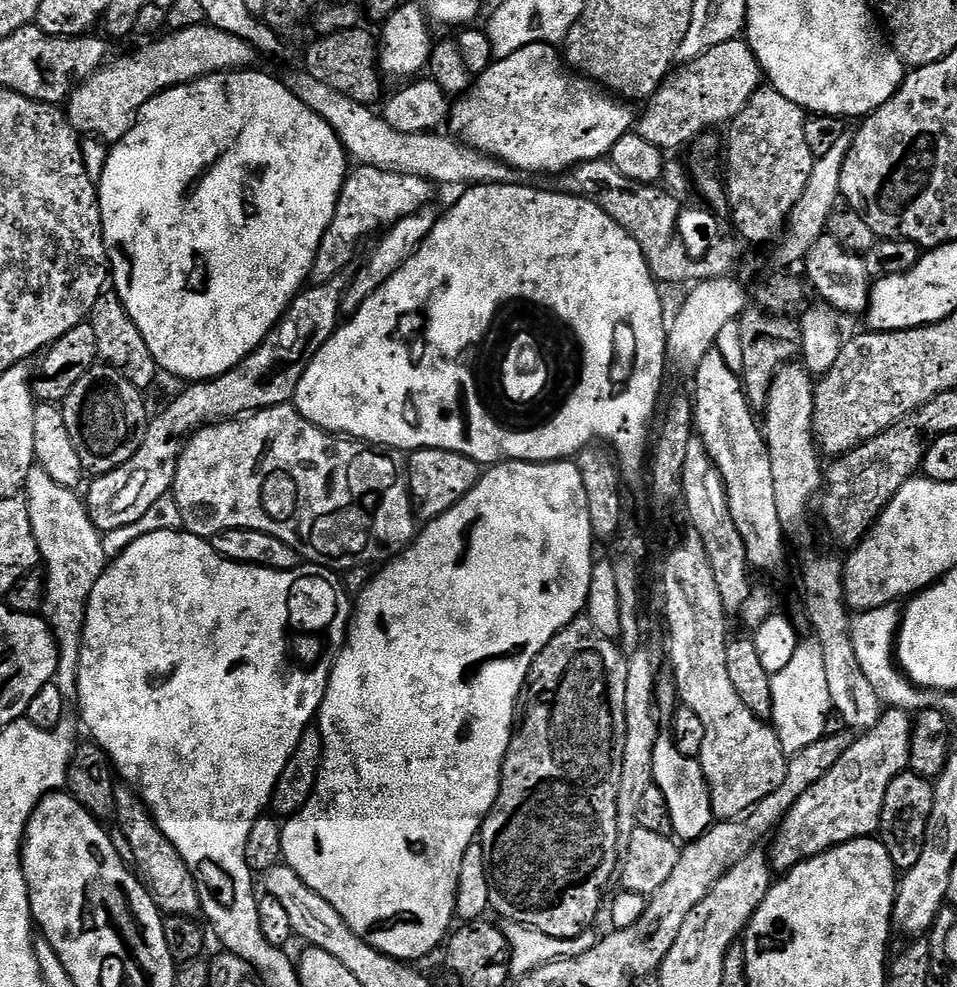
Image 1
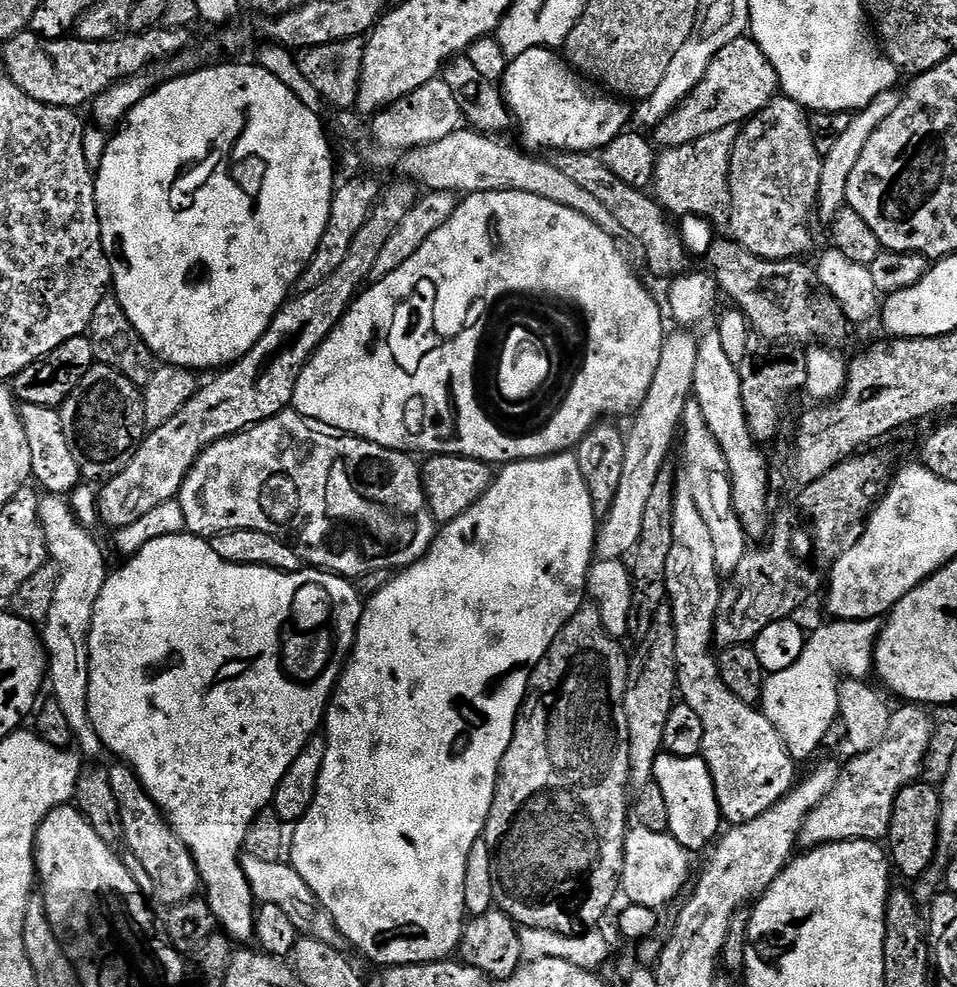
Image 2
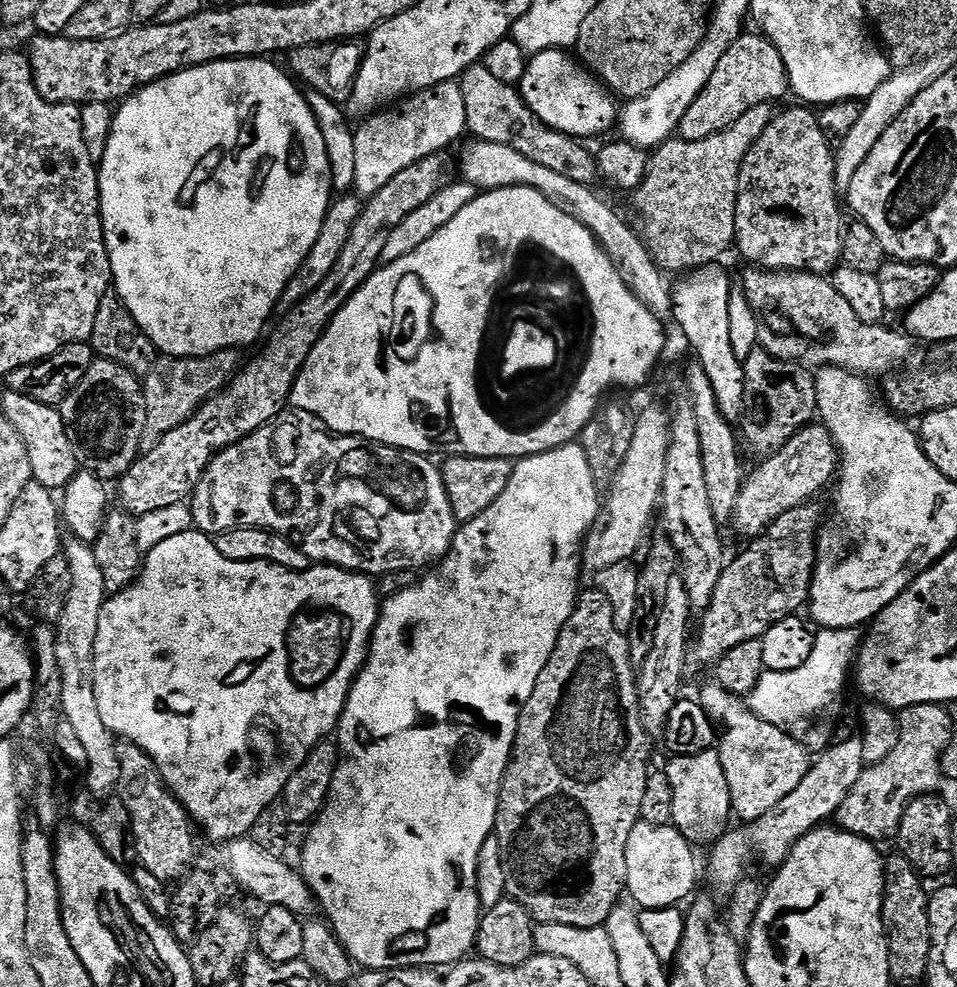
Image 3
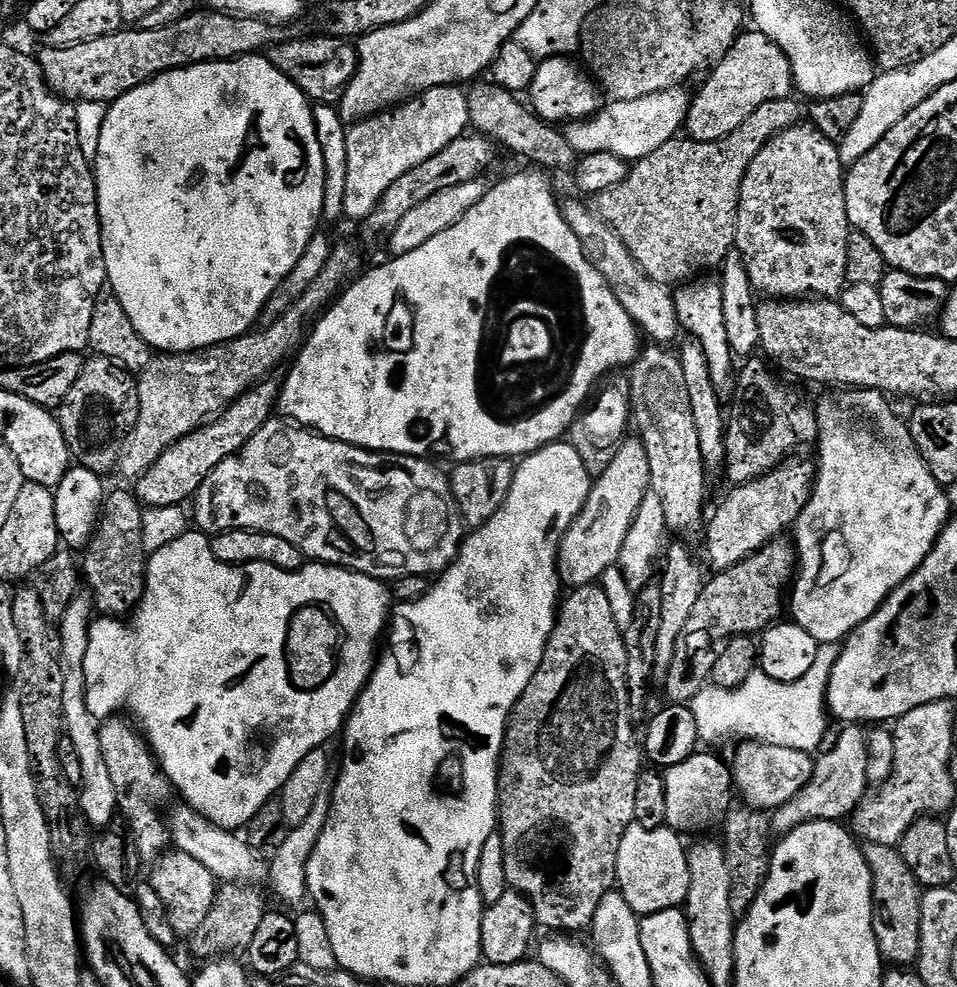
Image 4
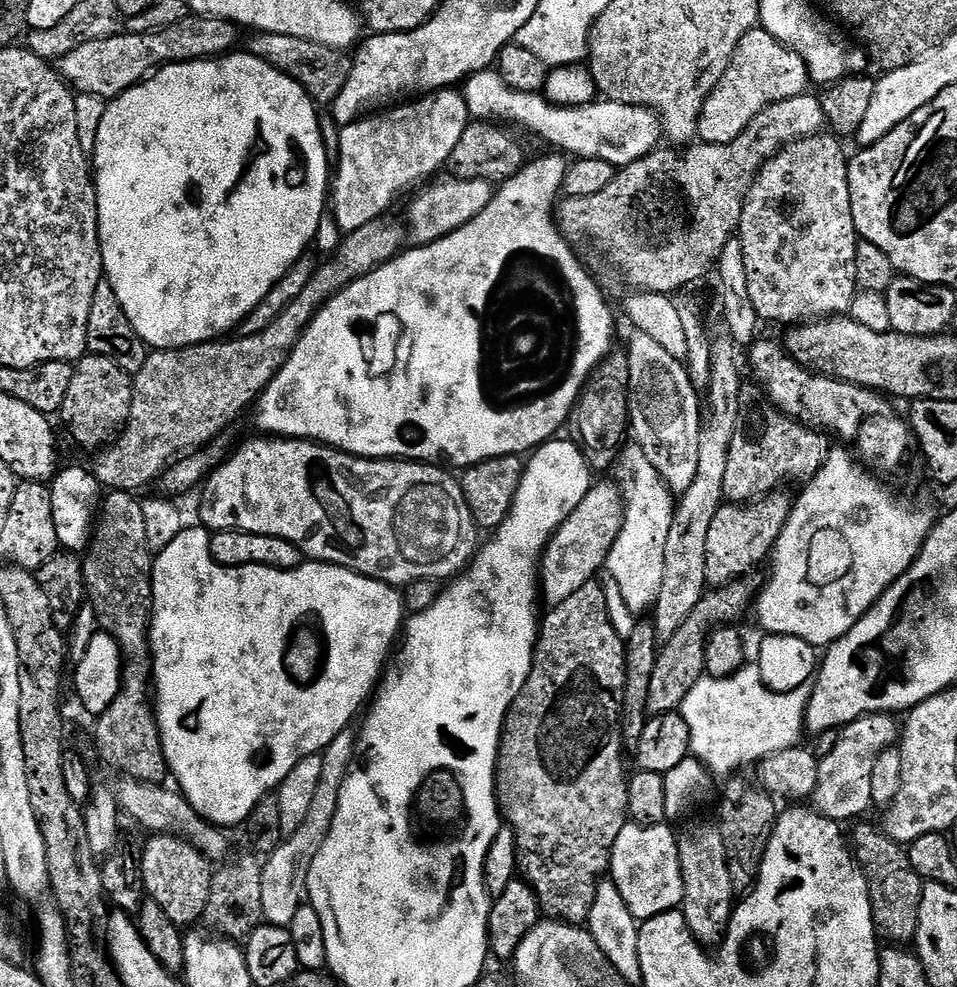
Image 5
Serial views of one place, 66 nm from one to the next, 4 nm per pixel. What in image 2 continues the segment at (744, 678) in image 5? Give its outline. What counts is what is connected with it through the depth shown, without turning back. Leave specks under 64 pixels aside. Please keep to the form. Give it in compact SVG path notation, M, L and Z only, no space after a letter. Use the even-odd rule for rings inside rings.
M877 619L875 620L832 620L820 628L816 628L813 630L813 632L810 632L810 635L807 637L807 640L805 641L805 644L803 646L803 652L799 655L799 658L796 662L794 662L794 665L788 667L786 670L782 670L781 672L774 672L771 673L765 679L764 686L760 694L759 703L762 705L762 711L764 716L776 729L778 729L780 736L784 740L784 744L787 746L787 750L791 755L793 756L793 759L796 760L802 760L802 758L808 757L810 754L814 753L818 746L823 742L824 738L827 736L830 728L833 726L833 724L836 724L837 718L839 717L839 694L837 692L837 689L840 685L839 677L836 678L836 674L840 672L846 672L842 673L845 674L847 677L850 678L864 678L867 677L866 674L870 672L870 665L872 664L872 654L874 651L874 647L876 644L876 637L879 636L879 629L880 624Z

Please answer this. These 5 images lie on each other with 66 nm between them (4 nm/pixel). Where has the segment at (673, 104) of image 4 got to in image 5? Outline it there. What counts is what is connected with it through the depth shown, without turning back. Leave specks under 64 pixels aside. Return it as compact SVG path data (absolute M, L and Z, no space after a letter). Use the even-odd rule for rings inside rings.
M496 70L469 76L462 95L473 121L517 124L572 158L598 158L602 162L623 166L657 151L660 136L662 140L662 121L651 108L635 108L603 98L577 108L560 108L539 92L520 93L511 89Z

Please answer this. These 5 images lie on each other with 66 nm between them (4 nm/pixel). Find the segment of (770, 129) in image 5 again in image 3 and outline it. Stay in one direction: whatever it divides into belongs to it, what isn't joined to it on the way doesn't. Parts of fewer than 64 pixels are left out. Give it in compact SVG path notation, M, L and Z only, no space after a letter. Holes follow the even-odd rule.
M771 103L754 106L738 122L726 130L701 140L669 138L649 155L648 169L634 190L636 212L640 215L640 228L653 263L665 273L685 274L693 269L717 263L727 248L733 247L736 238L736 187L740 177L740 163L750 146L766 130L772 120Z

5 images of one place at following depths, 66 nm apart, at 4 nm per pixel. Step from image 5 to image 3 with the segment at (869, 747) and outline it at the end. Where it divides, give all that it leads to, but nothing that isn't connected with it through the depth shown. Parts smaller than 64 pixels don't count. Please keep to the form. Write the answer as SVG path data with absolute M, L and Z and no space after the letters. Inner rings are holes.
M854 739L845 744L833 743L827 750L815 757L808 773L798 782L795 790L790 790L778 806L766 810L762 818L745 823L743 826L733 827L725 831L722 839L711 845L712 853L708 856L708 876L718 891L727 893L735 888L736 884L745 879L744 867L752 860L760 859L764 864L779 866L784 863L788 851L800 841L800 838L821 827L827 816L833 817L846 798L846 794L855 786L860 773L866 765L863 760L859 743Z

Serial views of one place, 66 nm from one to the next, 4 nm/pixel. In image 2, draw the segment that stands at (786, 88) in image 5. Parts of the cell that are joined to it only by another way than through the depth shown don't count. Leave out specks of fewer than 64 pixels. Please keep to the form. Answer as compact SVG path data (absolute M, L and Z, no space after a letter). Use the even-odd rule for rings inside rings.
M747 35L739 36L712 59L699 86L656 125L655 143L661 149L677 148L686 146L706 134L714 134L731 124L743 125L762 111L777 92L776 71L764 57L760 45Z

